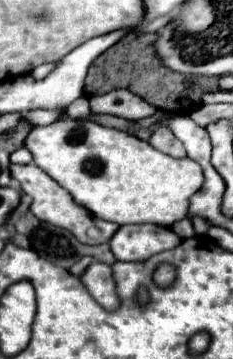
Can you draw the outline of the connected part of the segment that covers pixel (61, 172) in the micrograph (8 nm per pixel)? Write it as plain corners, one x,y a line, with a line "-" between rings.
61,119
51,125
33,127
23,145
31,151
33,163
39,165
61,187
65,187
79,205
87,207
93,215
97,215
105,221
113,221
117,225
155,223
155,225
169,227
171,223
175,223
187,215
189,197
195,191
199,191
199,187
203,185
203,171
193,159
169,157
167,153
153,149
149,143
145,143
133,135
127,135
121,129
103,127
95,121

